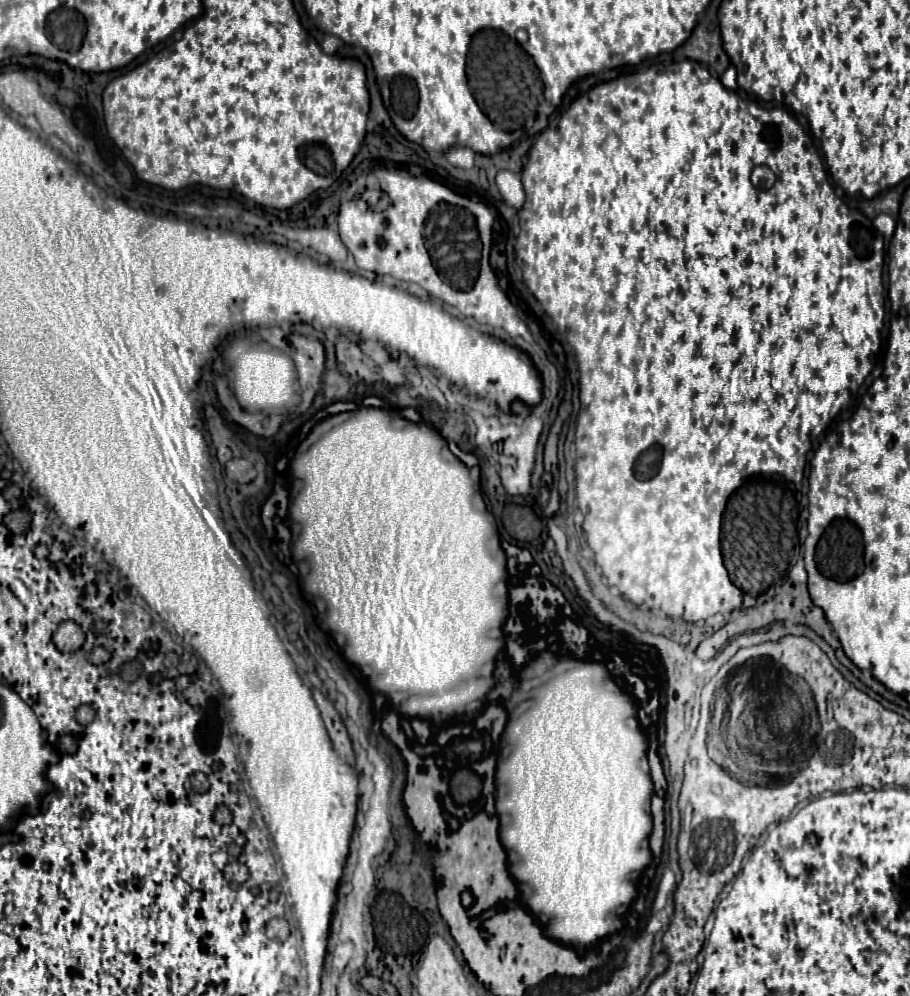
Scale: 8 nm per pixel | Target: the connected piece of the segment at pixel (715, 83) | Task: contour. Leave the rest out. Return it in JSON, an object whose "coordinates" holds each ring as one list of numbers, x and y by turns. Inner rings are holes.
{"coordinates":[[674,61,672,64,653,63,638,73,630,73,624,77,618,77,616,81,598,85,590,89,586,95,576,99,568,111,562,113,558,127,544,131,532,151,530,151,530,161,522,171,522,185,526,191,526,203,520,209,520,235,516,241,516,263,520,263,524,281,532,295,540,301,544,311,550,315,550,319,558,325,558,331,568,339,570,347,576,351,578,359,578,371,580,371,580,413,578,413,578,423,576,423,576,499,578,507,584,515,584,533,586,541,594,553,594,563,602,569,602,575,610,587,616,587,626,601,632,605,640,607,646,605,650,611,662,611,668,617,684,619,688,623,702,623,717,613,723,615,732,613,742,604,742,593,730,581,728,571,722,563,722,553,720,553,720,527,722,527,722,513,726,507,728,497,742,485,752,475,758,473,776,473,782,475,786,481,792,481,796,489,802,487,802,477,804,477,804,467,806,467,806,455,812,449,812,441,824,433,824,429,832,423,832,419,844,411,850,409,859,387,864,383,866,377,871,373,872,368,878,360,878,352,882,346,882,331,885,317,885,286,882,285,882,265,884,265,884,239,878,233,878,229,868,221,862,213,850,211,846,203,834,193,832,185,828,183,822,159,818,151,812,145,812,139,804,133,800,123,794,119,794,115,784,109,784,107,774,107,774,109,764,109,752,99,740,99,736,91,726,89,716,77,710,75,706,67,702,67,696,61],[758,165,768,165,774,175,776,183,774,187,760,191,750,183,750,173],[852,307,858,307,858,315,846,315,852,313]]}

